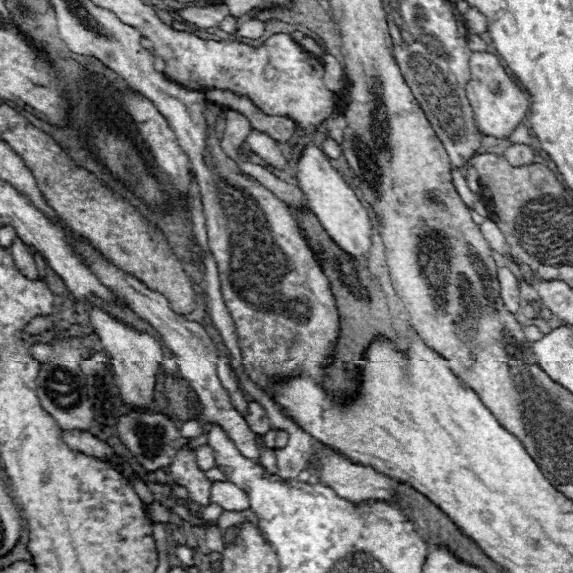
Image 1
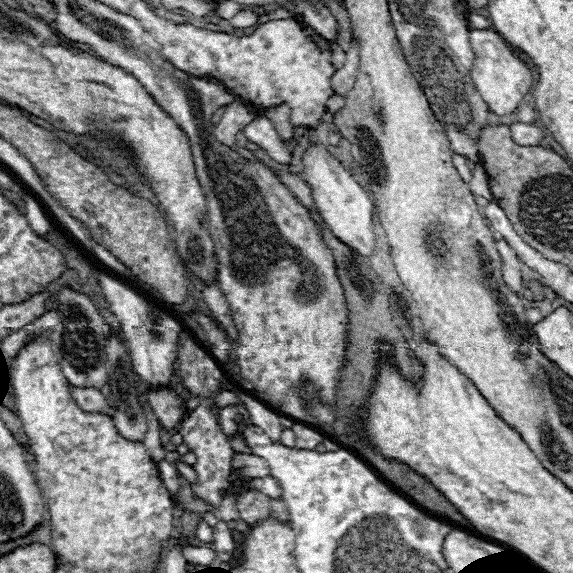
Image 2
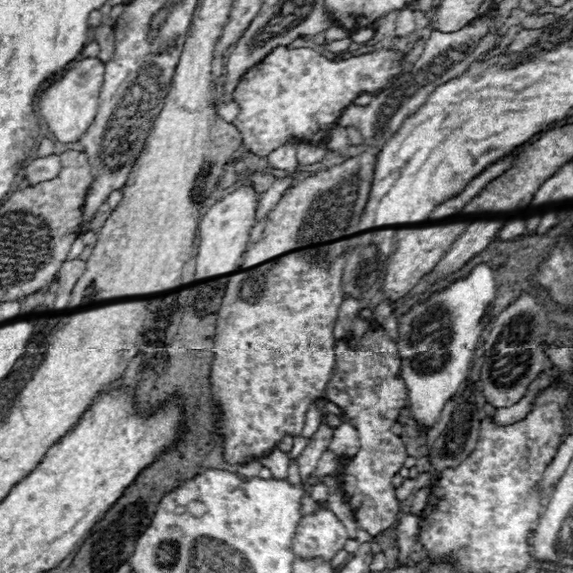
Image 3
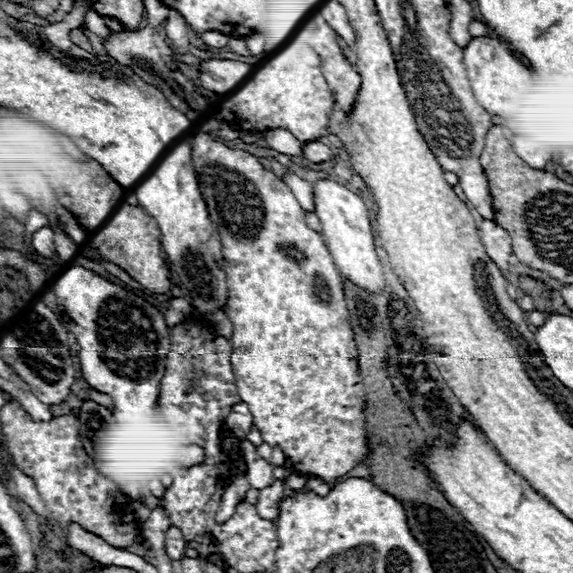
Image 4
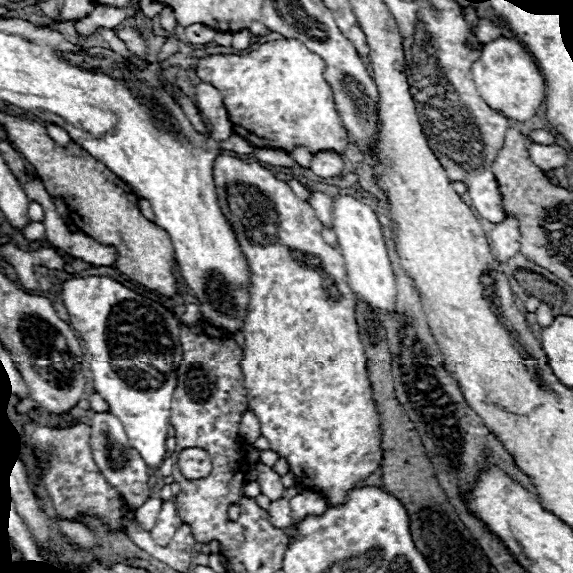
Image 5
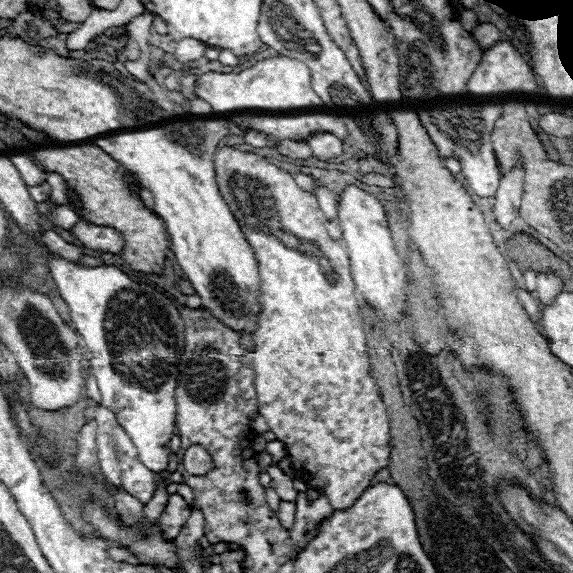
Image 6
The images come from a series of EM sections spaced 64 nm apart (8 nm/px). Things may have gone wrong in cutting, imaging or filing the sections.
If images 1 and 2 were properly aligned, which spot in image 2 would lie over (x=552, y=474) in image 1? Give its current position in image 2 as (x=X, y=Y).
(x=552, y=459)

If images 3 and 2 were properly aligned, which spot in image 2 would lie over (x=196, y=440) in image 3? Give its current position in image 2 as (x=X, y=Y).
(x=372, y=441)

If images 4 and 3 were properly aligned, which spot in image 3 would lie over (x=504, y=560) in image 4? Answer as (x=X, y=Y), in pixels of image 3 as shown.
(x=64, y=552)

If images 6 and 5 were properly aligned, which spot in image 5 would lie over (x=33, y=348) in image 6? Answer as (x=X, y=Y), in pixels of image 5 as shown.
(x=32, y=349)

